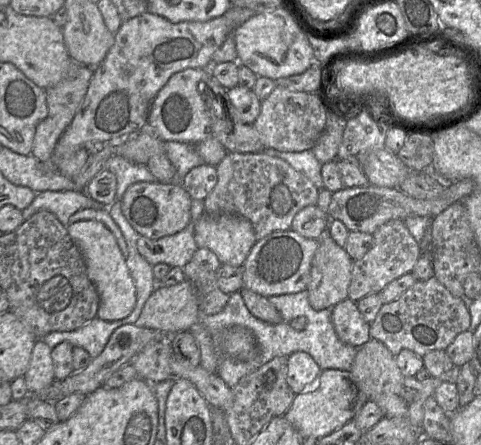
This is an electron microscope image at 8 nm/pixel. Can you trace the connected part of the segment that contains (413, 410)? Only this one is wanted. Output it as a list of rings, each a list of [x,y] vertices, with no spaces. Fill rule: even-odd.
[[[371,338],[367,343],[357,349],[349,372],[368,401],[375,402],[381,408],[384,417],[403,417],[407,418],[414,426],[421,426],[425,401],[434,395],[436,388],[442,382],[450,381],[456,384],[459,368],[454,366],[452,372],[437,378],[431,377],[427,381],[420,382],[415,376],[404,376],[396,363],[396,357],[382,342]]]

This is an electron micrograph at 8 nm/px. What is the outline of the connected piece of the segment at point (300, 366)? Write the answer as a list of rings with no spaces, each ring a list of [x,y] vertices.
[[[295,352],[287,357],[286,381],[295,395],[313,390],[318,385],[321,371],[313,358],[305,352]]]

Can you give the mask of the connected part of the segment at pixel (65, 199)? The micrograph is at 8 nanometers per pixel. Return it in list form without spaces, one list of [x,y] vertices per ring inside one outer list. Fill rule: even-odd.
[[[43,191],[36,193],[33,202],[24,210],[24,221],[39,210],[53,213],[67,227],[69,218],[78,210],[96,208],[101,205],[93,200],[86,191]]]

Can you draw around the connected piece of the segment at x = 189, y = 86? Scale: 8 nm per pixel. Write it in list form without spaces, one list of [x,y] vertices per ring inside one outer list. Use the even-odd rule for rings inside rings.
[[[187,68],[174,73],[151,103],[148,114],[149,129],[163,141],[197,144],[213,138],[212,121],[198,85],[203,82],[203,90],[209,88],[212,91],[207,84],[208,79],[209,68]]]

